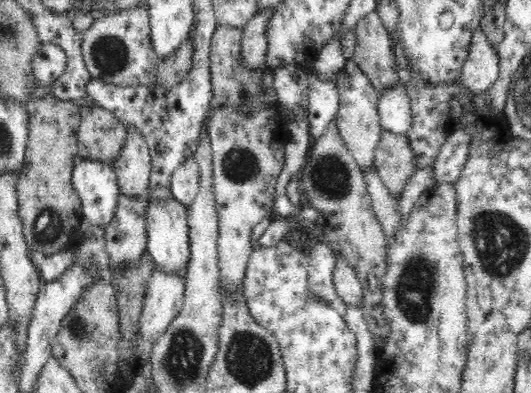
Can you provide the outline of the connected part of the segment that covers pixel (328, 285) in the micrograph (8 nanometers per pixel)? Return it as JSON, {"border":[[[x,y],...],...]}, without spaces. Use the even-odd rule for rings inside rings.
{"border":[[[318,243],[310,251],[308,265],[308,287],[319,299],[332,303],[337,298],[333,271],[335,270],[334,250],[327,244]]]}

